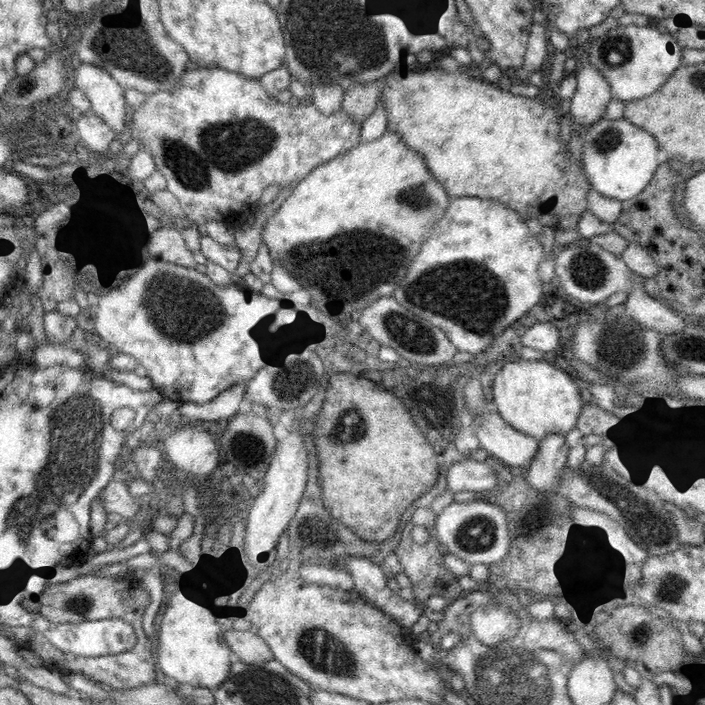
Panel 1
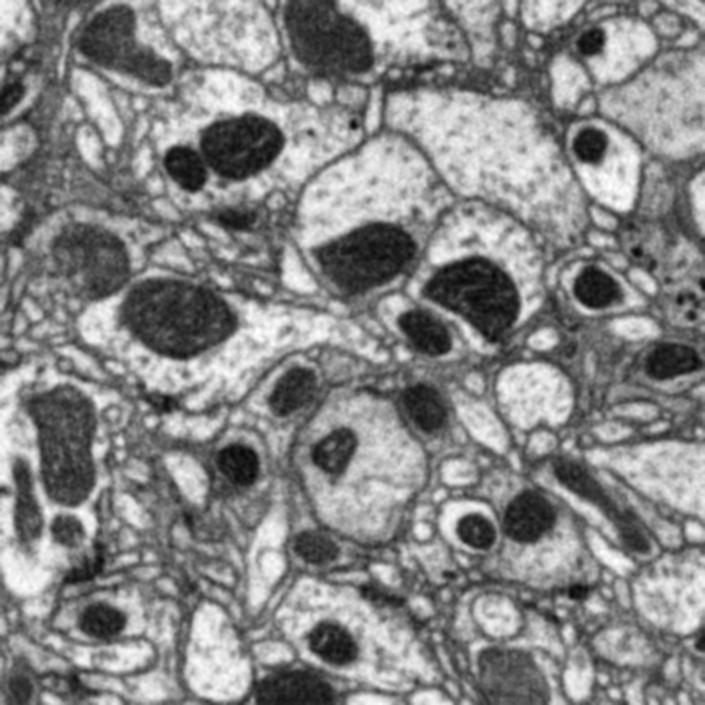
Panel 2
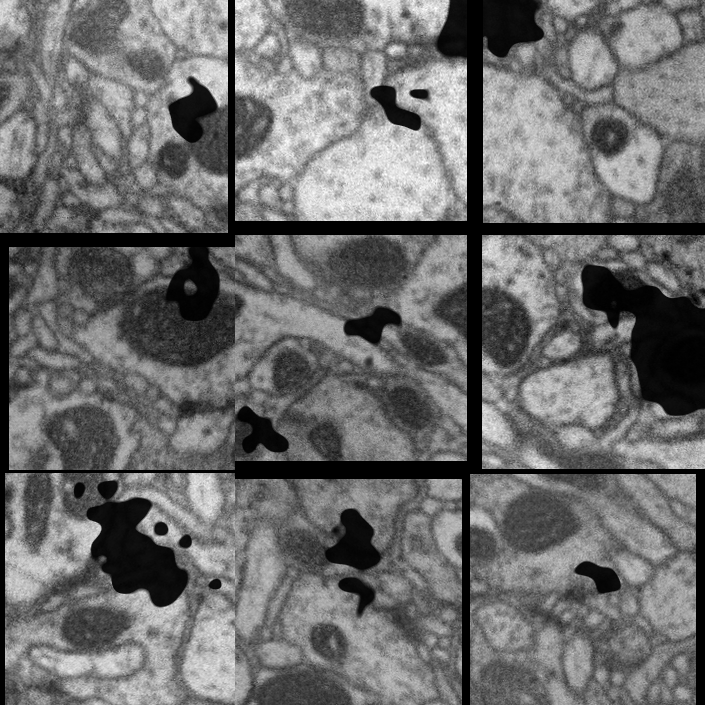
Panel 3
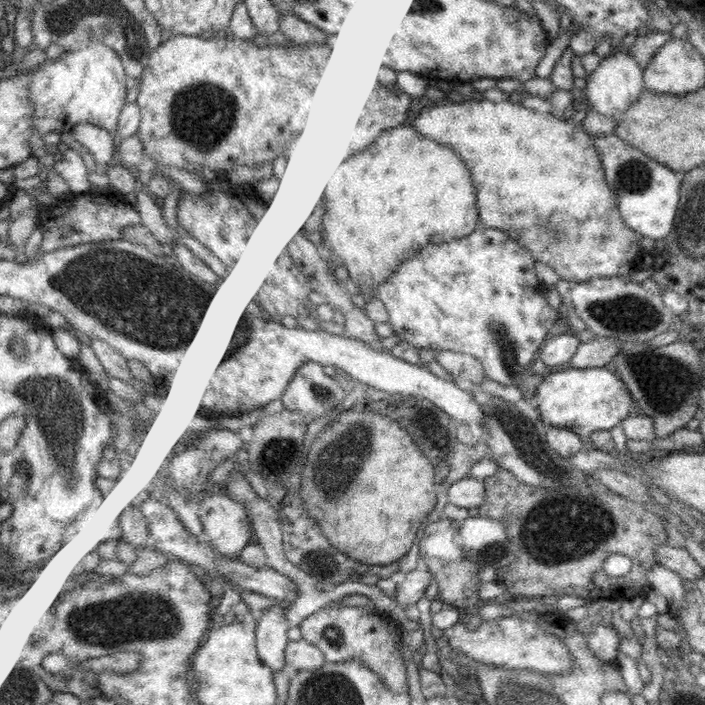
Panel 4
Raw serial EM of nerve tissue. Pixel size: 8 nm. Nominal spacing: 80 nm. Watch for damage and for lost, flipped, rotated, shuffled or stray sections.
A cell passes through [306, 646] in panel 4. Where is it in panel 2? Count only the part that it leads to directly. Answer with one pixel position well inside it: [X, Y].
[270, 653]

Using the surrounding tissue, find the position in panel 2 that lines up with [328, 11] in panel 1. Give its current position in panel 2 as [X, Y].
[319, 15]

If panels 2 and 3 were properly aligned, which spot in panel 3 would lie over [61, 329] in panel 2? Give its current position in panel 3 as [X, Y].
[75, 351]

